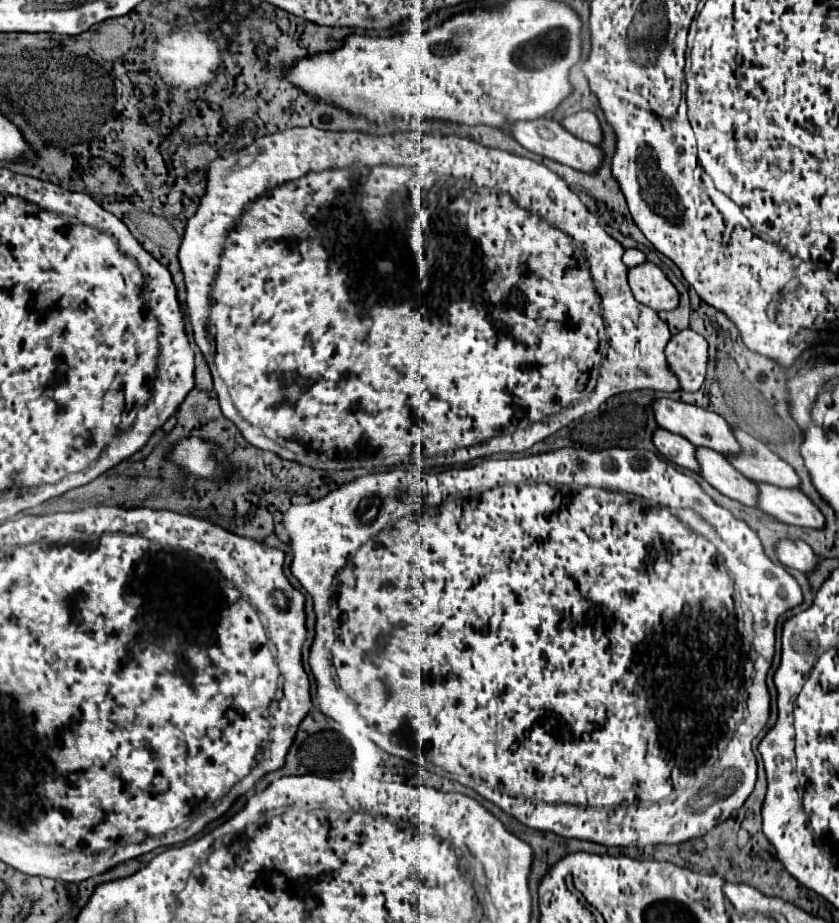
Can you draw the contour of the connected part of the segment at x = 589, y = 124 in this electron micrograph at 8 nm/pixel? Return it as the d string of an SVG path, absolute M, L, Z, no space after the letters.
M588 110L584 112L576 112L576 114L570 114L566 118L560 120L560 124L572 132L572 136L580 138L580 140L586 140L590 144L600 144L602 140L602 130L600 130L600 124L596 120L596 116Z

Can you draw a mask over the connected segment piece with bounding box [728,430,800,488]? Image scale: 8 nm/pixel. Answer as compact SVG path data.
M734 430L742 452L738 456L728 456L734 468L740 468L746 478L754 482L764 482L780 488L800 488L800 478L794 468L776 456L766 442L752 438L742 430Z

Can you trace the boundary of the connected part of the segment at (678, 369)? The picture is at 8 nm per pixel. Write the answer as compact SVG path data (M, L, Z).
M686 328L672 336L666 358L684 392L696 392L702 386L708 366L708 342L698 332Z

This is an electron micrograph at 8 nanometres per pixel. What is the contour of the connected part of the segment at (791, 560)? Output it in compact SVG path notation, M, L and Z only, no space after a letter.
M780 540L776 546L778 552L778 560L788 566L788 568L796 568L804 574L810 574L816 570L818 566L818 558L814 556L812 548L800 540Z

